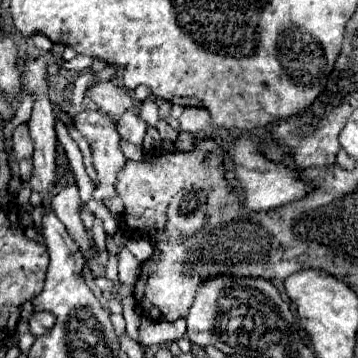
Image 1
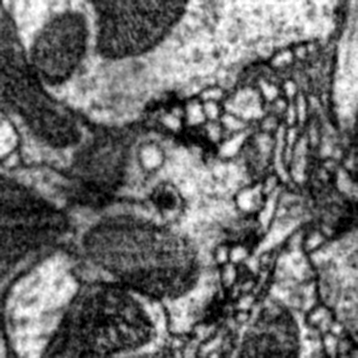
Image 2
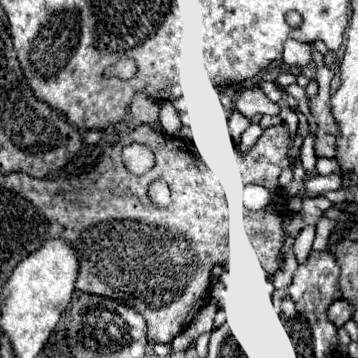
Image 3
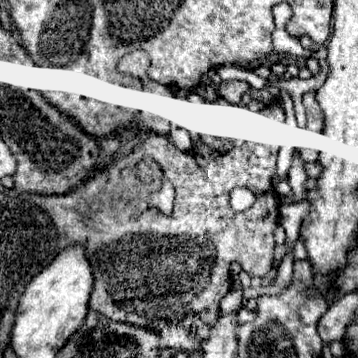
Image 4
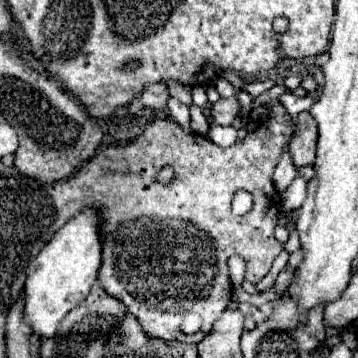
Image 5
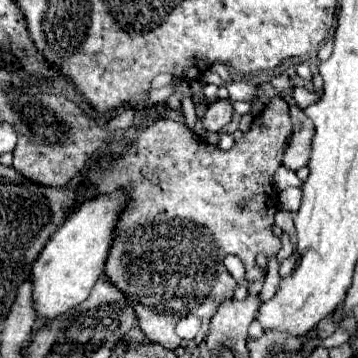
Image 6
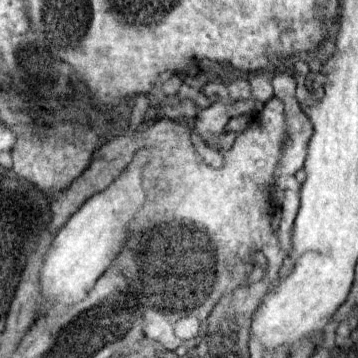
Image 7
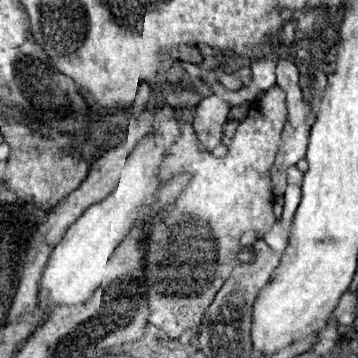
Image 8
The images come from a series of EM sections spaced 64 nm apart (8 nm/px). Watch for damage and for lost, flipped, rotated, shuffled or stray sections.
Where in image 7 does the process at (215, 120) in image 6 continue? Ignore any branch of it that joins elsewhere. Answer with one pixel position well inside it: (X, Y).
(211, 122)

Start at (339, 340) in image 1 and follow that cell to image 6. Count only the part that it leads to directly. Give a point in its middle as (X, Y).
(63, 274)

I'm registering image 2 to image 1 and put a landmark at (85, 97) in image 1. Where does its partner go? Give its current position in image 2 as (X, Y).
(272, 97)

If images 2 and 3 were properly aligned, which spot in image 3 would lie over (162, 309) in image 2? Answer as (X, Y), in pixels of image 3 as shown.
(145, 313)

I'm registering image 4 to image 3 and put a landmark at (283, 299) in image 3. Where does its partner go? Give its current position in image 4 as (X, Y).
(265, 303)

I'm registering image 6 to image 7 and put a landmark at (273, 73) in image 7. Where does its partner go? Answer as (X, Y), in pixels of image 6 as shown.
(273, 73)

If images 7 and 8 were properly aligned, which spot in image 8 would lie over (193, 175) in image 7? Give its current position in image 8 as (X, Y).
(195, 163)

